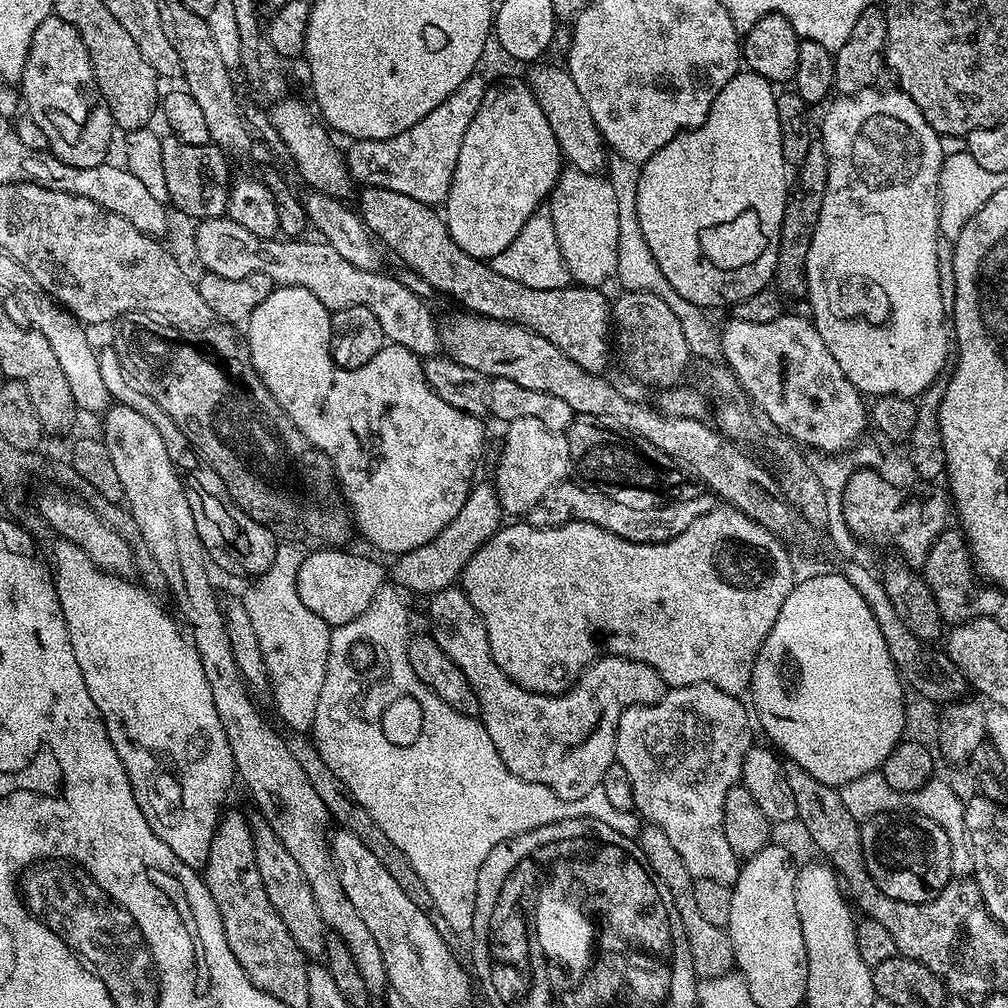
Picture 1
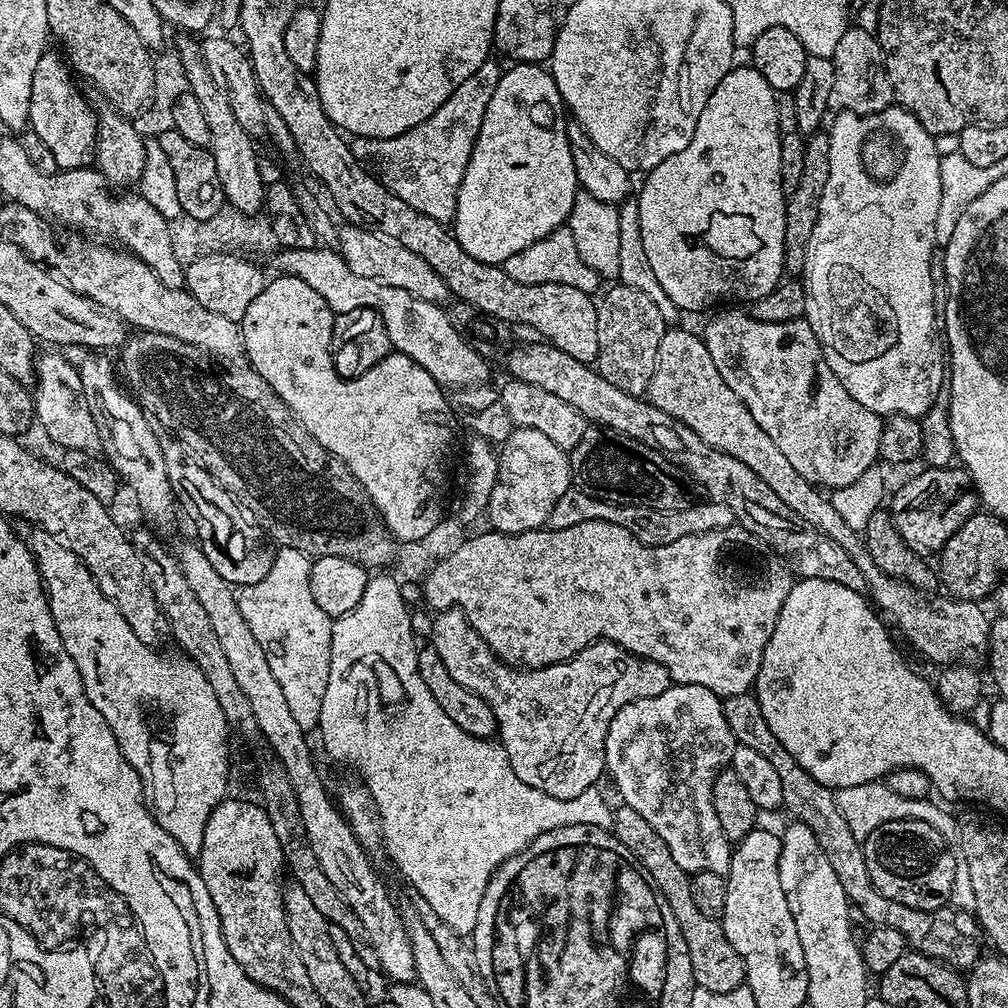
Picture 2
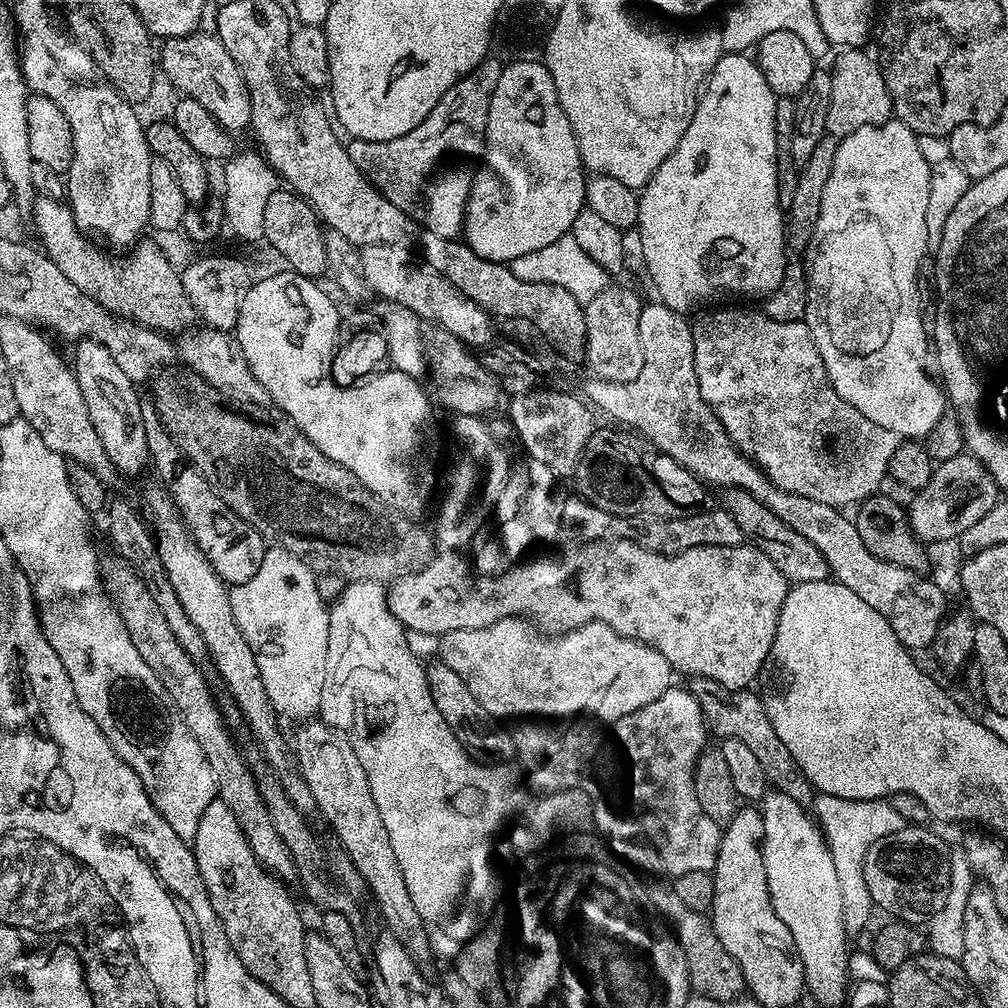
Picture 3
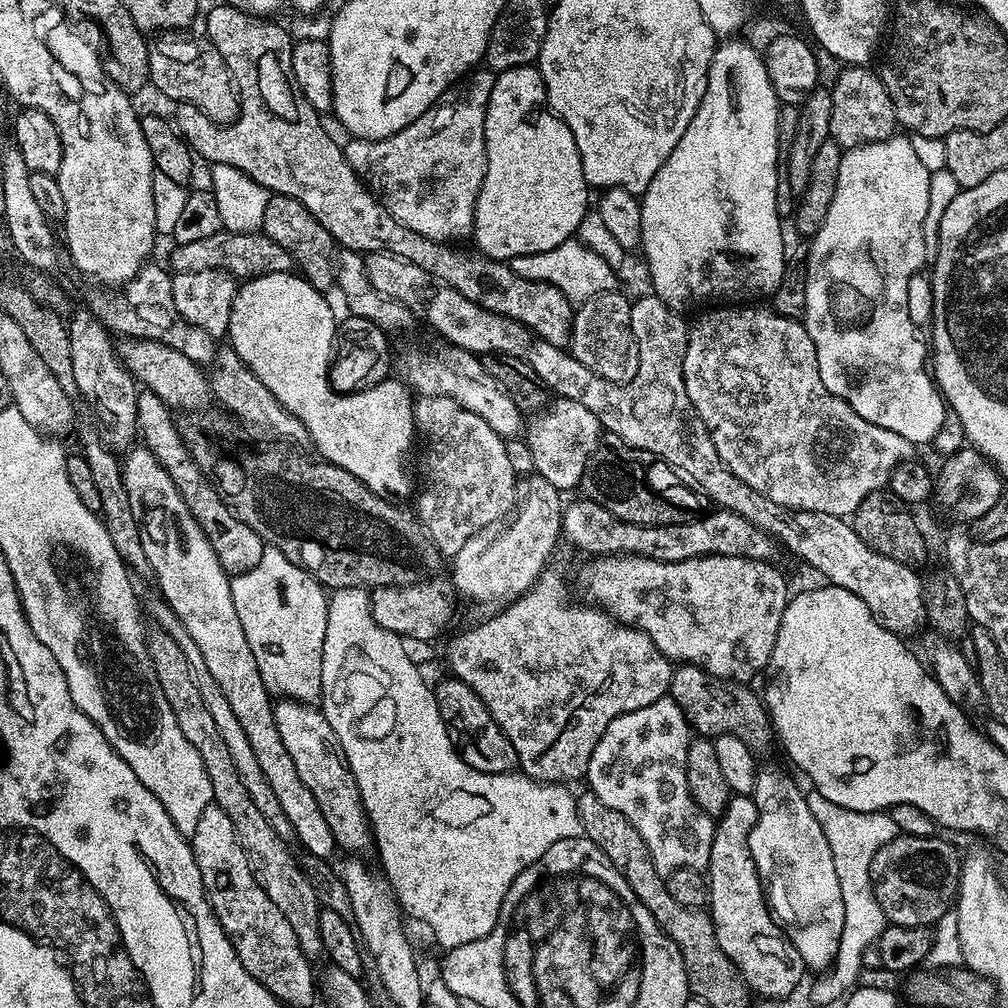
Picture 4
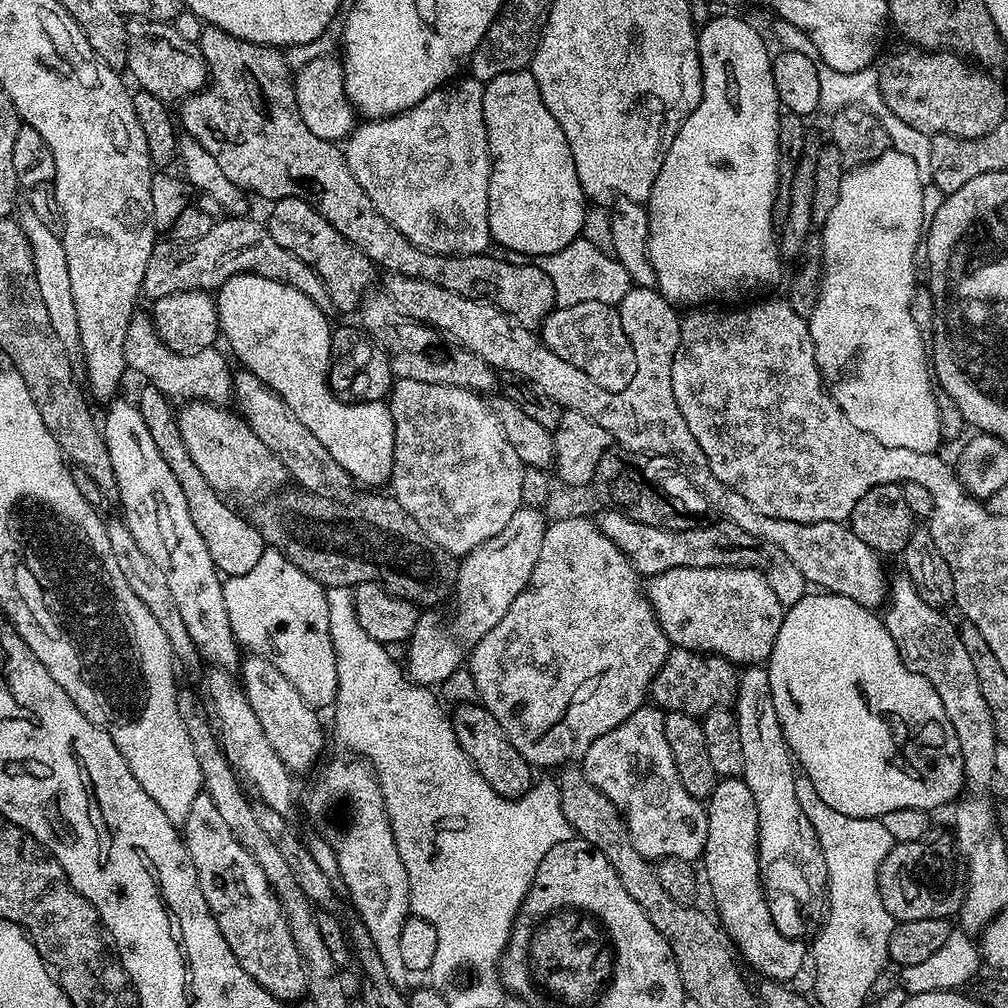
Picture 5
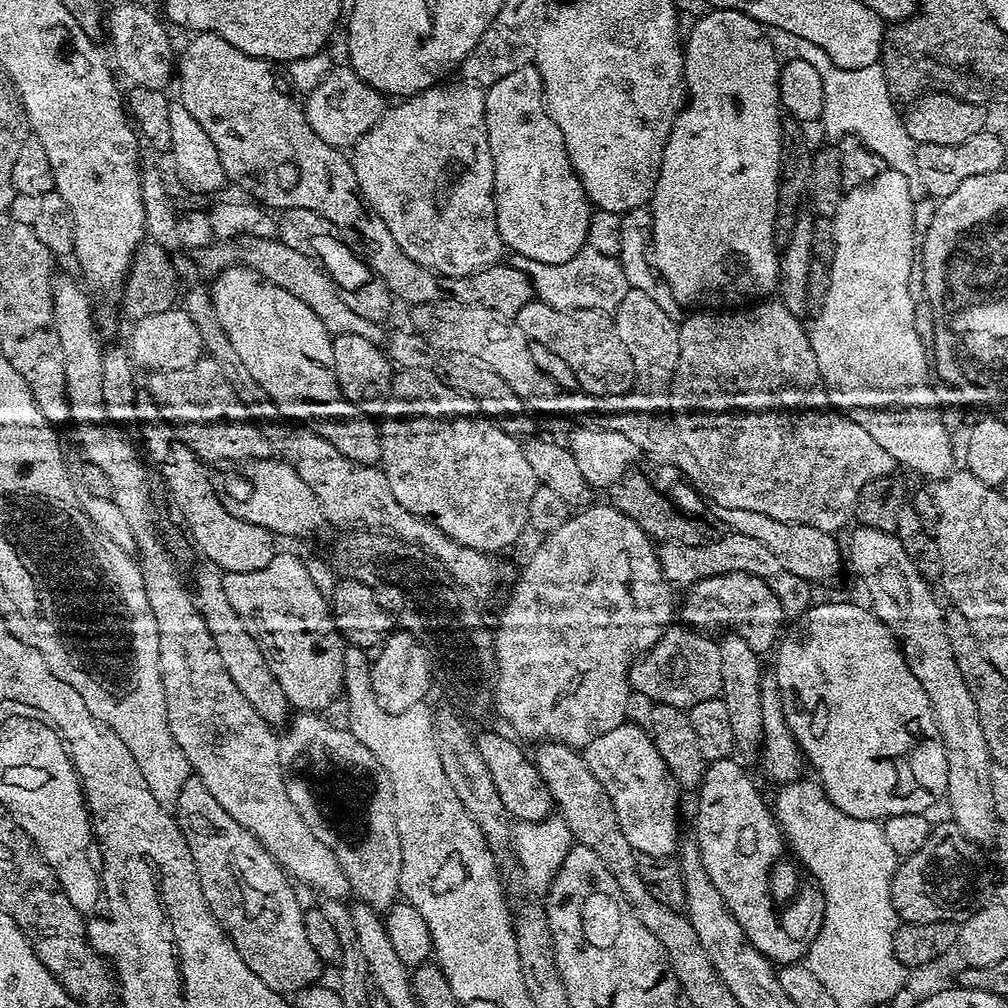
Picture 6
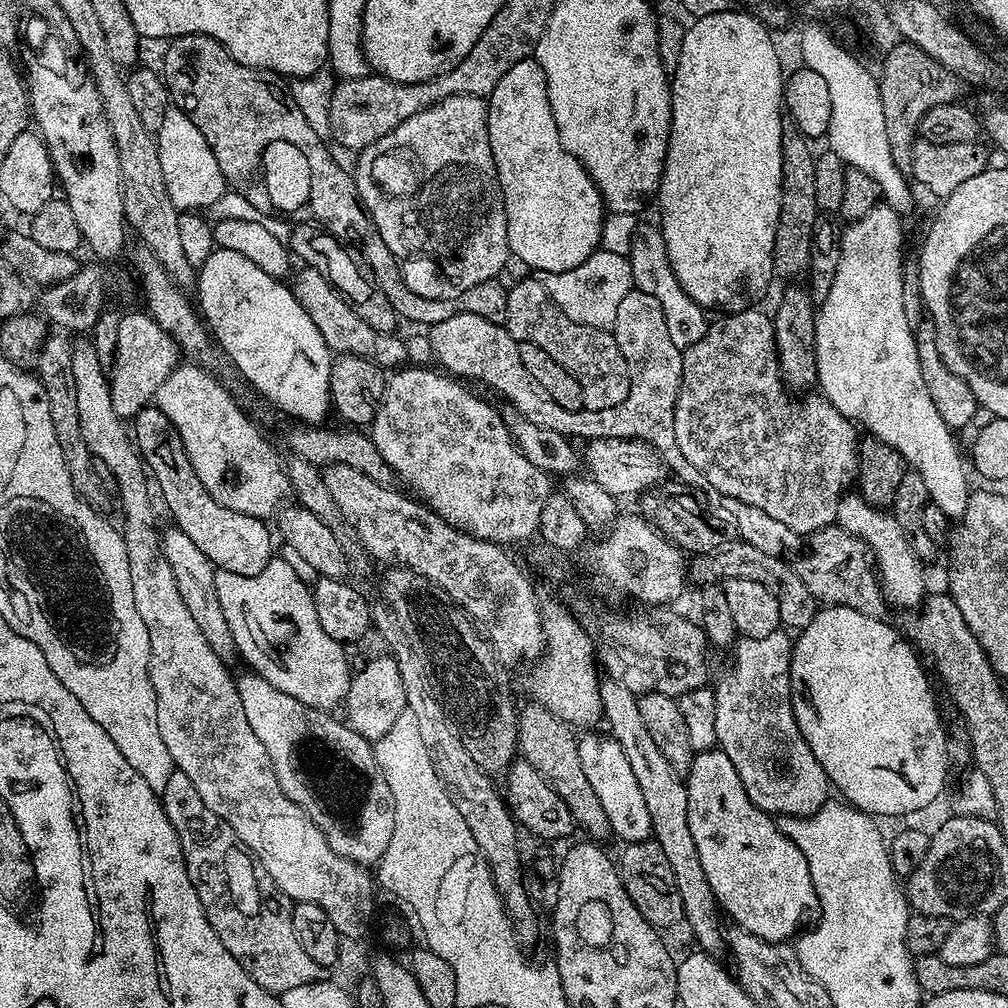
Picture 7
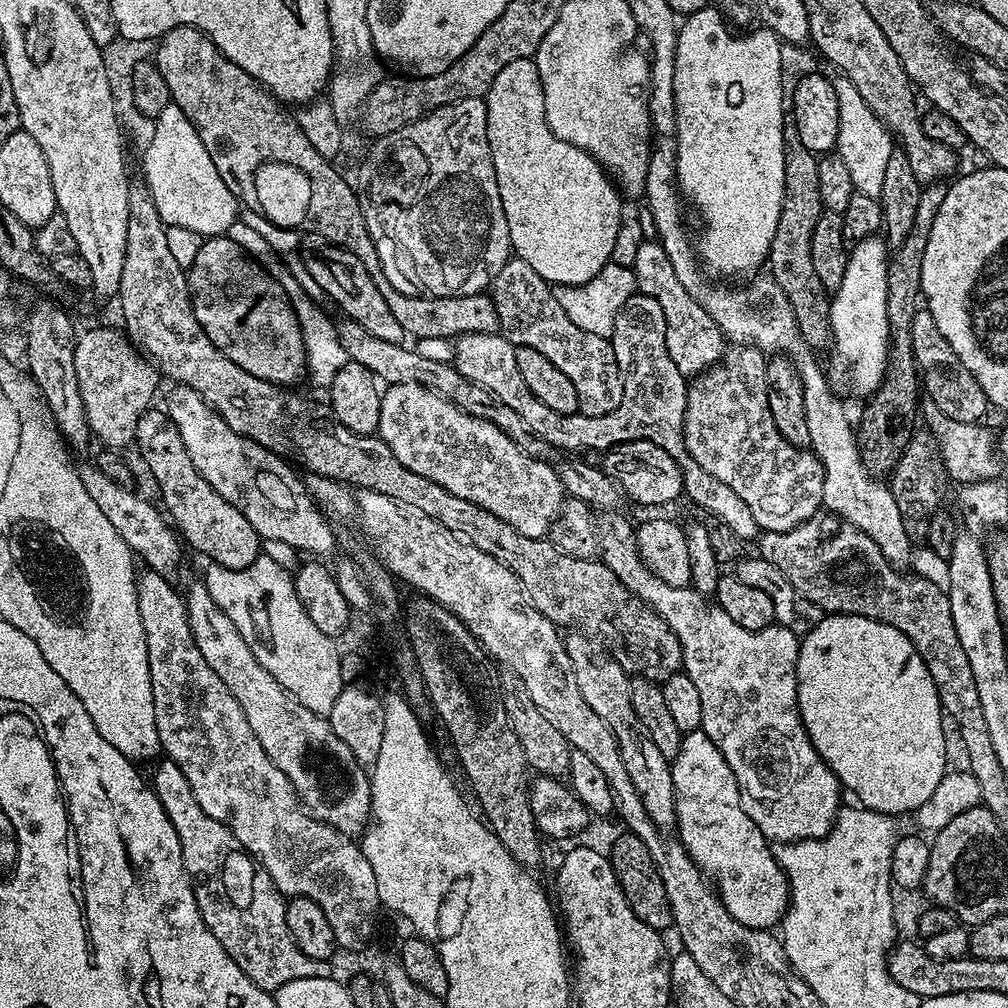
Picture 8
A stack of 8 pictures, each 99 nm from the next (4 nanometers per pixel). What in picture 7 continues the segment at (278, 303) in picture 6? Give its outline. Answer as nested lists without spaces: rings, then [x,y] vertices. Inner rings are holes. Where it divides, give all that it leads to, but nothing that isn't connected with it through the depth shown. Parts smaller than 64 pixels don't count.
[[[216,248],[208,256],[205,256],[198,268],[198,275],[194,285],[196,296],[200,299],[198,302],[198,312],[202,317],[205,325],[210,329],[211,335],[214,337],[215,343],[218,345],[219,351],[228,355],[228,360],[244,375],[244,380],[256,392],[261,392],[274,407],[280,412],[285,412],[288,416],[297,416],[297,421],[303,422],[309,426],[320,426],[325,423],[324,420],[333,411],[332,395],[330,394],[330,374],[332,373],[332,361],[334,353],[326,346],[326,342],[322,338],[322,334],[318,330],[318,326],[314,326],[314,321],[310,319],[310,314],[306,314],[306,310],[302,310],[302,306],[298,302],[298,298],[292,293],[291,287],[285,283],[283,279],[266,274],[266,270],[262,270],[258,266],[254,266],[254,262],[250,262],[250,258],[246,258],[244,252],[238,250],[226,250],[225,248]]]

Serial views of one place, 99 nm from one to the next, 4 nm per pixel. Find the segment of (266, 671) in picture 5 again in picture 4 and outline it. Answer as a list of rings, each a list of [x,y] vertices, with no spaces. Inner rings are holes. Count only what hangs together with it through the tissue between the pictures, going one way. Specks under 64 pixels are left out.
[[[280,698],[273,707],[274,722],[278,724],[278,735],[290,753],[290,759],[298,769],[298,778],[306,782],[310,794],[318,802],[318,810],[326,817],[330,834],[334,834],[341,849],[356,848],[359,844],[369,843],[370,825],[364,810],[364,801],[356,785],[354,774],[348,768],[338,734],[326,722],[323,711],[311,704],[301,704],[298,700]]]

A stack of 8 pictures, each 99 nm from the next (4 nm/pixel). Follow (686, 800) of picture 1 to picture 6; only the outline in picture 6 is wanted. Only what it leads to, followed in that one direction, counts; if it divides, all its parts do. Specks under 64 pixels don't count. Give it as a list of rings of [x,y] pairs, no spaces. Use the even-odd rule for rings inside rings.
[[[625,722],[614,726],[614,730],[609,730],[607,734],[594,738],[582,750],[582,755],[586,766],[590,766],[590,774],[602,782],[602,790],[610,798],[614,806],[614,814],[618,814],[618,826],[622,826],[622,834],[626,834],[626,842],[640,856],[666,856],[671,857],[677,851],[681,843],[680,837],[680,808],[676,805],[677,785],[674,783],[672,775],[668,773],[666,762],[662,762],[662,754],[654,746],[647,727],[631,722]]]

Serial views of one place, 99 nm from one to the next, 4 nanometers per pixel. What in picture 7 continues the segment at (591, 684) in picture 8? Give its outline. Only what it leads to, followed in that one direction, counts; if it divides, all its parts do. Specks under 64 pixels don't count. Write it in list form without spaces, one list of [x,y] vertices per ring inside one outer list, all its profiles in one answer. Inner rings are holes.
[[[608,678],[600,685],[600,697],[602,698],[602,710],[604,711],[603,719],[608,720],[608,728],[610,731],[611,739],[616,740],[622,750],[626,753],[626,758],[630,761],[630,770],[634,770],[634,778],[638,778],[638,786],[642,789],[642,798],[646,798],[646,810],[650,813],[650,822],[652,823],[652,836],[654,837],[656,844],[662,846],[662,854],[666,854],[666,858],[670,862],[670,870],[674,870],[674,882],[678,886],[678,890],[682,894],[682,906],[684,907],[684,920],[686,924],[692,927],[692,936],[697,940],[699,947],[703,951],[709,954],[716,954],[719,948],[722,948],[722,928],[720,932],[720,920],[716,917],[718,913],[718,905],[714,894],[710,890],[710,882],[706,882],[706,870],[702,870],[702,862],[698,862],[698,846],[694,846],[694,837],[690,835],[690,822],[688,821],[688,815],[686,814],[686,783],[682,779],[681,773],[674,770],[674,766],[670,766],[670,762],[666,762],[666,758],[662,758],[662,750],[658,750],[658,745],[655,744],[654,738],[650,738],[650,730],[646,730],[646,722],[642,722],[642,713],[638,710],[638,696],[637,693],[626,690],[626,686],[622,686],[622,682]]]

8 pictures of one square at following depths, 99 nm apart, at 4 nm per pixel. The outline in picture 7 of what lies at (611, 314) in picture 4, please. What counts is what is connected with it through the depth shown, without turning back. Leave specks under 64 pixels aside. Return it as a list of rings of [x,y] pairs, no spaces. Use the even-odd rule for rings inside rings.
[[[539,279],[520,280],[513,288],[507,289],[502,323],[518,342],[541,348],[558,367],[565,368],[576,379],[580,387],[579,403],[585,409],[607,410],[630,394],[634,376],[613,333],[606,328],[582,326],[566,318],[566,314],[562,314],[558,305],[549,298]]]

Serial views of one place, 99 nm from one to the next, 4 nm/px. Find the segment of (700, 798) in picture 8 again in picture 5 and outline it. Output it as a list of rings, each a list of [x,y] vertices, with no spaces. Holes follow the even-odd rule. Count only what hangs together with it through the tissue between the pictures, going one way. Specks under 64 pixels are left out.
[[[720,778],[716,781],[716,789],[708,796],[706,807],[708,825],[702,876],[708,879],[712,900],[720,911],[719,923],[727,939],[736,943],[735,951],[740,951],[745,962],[754,971],[761,972],[764,980],[792,982],[803,970],[804,964],[806,968],[806,944],[804,940],[783,936],[777,930],[770,918],[768,903],[764,901],[760,856],[756,852],[760,823],[754,794],[750,794],[750,786],[746,786],[742,778]]]

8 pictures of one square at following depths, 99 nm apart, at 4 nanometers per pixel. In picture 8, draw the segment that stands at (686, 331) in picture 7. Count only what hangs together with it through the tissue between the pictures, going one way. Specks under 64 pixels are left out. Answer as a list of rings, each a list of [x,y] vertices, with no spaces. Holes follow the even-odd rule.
[[[645,239],[642,242],[631,270],[636,275],[637,289],[643,295],[654,298],[658,306],[662,306],[666,322],[666,350],[681,374],[687,378],[695,378],[719,364],[726,351],[726,337],[714,318],[710,318],[710,314],[702,310],[700,303],[686,290],[686,286],[678,282],[678,274],[674,274],[674,265],[670,263],[670,257],[659,239]]]

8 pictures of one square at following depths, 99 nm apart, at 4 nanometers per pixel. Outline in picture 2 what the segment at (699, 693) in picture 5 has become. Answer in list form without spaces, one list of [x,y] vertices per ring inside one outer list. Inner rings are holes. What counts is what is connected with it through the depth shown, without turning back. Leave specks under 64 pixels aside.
[[[751,691],[742,694],[734,694],[723,701],[726,722],[730,722],[730,730],[734,734],[737,745],[750,746],[750,750],[758,750],[762,758],[767,758],[774,765],[774,771],[778,773],[782,785],[783,807],[793,812],[795,819],[801,824],[810,826],[814,838],[818,838],[818,846],[830,858],[830,866],[834,866],[834,874],[838,874],[838,882],[842,882],[842,890],[846,890],[848,903],[856,908],[869,921],[872,926],[890,926],[890,930],[898,930],[908,939],[909,949],[921,952],[924,956],[930,956],[933,960],[946,962],[948,967],[957,970],[971,969],[972,965],[980,959],[982,949],[982,929],[973,913],[959,912],[953,906],[945,906],[933,912],[914,910],[910,906],[902,906],[902,902],[894,902],[894,898],[886,898],[870,882],[870,874],[866,870],[866,858],[864,846],[861,841],[854,838],[854,832],[842,818],[842,810],[838,810],[833,789],[827,788],[822,782],[818,782],[774,738],[774,730],[766,726],[766,718],[762,718],[762,706],[758,706],[755,695]]]

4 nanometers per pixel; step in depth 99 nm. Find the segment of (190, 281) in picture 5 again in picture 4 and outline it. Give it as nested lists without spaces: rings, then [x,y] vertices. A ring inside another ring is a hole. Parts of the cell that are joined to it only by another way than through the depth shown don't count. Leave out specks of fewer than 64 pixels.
[[[221,230],[212,234],[210,238],[199,239],[185,245],[176,244],[173,247],[172,264],[173,273],[193,272],[194,270],[222,270],[228,272],[233,278],[251,278],[291,272],[294,268],[292,256],[278,242],[274,242],[263,231],[258,232],[225,232]]]

